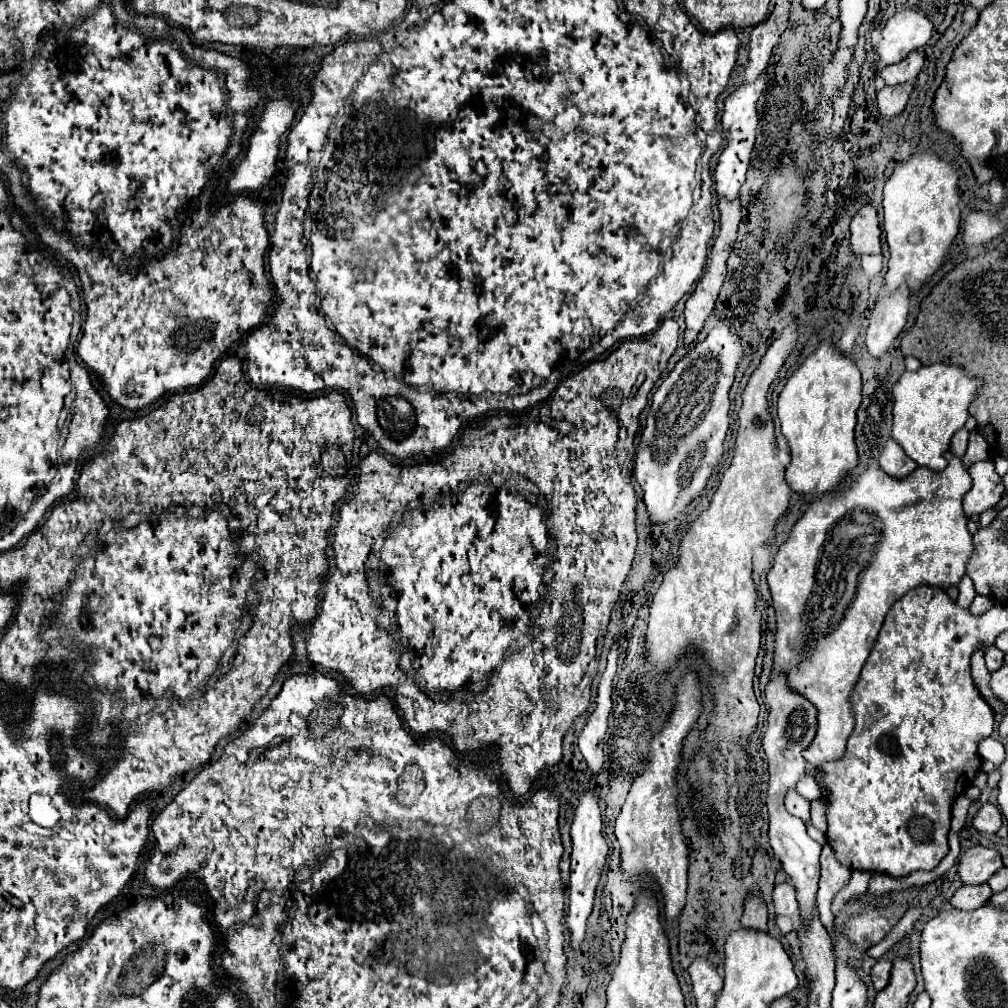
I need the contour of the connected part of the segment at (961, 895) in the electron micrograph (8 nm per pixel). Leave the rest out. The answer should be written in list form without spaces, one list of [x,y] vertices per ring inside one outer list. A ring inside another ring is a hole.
[[[988,884],[978,886],[962,886],[956,890],[956,894],[950,898],[950,904],[960,910],[976,910],[982,904],[986,904],[992,896],[992,890]]]

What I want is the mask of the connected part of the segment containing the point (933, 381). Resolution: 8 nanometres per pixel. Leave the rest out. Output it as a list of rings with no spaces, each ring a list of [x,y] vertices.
[[[932,364],[916,372],[904,372],[894,386],[894,426],[892,438],[918,464],[940,472],[946,468],[944,452],[950,448],[950,438],[968,420],[968,406],[980,388],[980,380],[968,378],[962,368]]]

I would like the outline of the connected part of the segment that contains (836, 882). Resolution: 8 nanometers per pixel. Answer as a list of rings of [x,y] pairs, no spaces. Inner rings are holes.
[[[824,844],[822,848],[820,862],[822,862],[822,876],[820,876],[820,888],[818,888],[820,922],[826,926],[830,934],[836,934],[836,924],[834,924],[834,914],[830,910],[830,902],[834,894],[846,884],[846,880],[850,880],[852,872],[840,866],[840,862],[836,862],[836,856],[828,844]]]

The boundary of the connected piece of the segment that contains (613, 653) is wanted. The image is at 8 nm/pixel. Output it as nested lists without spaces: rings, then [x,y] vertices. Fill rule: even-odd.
[[[614,638],[614,644],[612,644],[612,648],[608,652],[606,670],[600,676],[600,682],[598,682],[596,710],[588,716],[584,728],[582,728],[580,736],[578,736],[580,752],[584,754],[584,760],[588,762],[590,770],[594,774],[602,768],[602,764],[606,760],[602,742],[604,742],[604,734],[608,730],[608,716],[610,716],[610,710],[612,710],[610,694],[612,694],[612,678],[616,674],[616,660],[618,660],[618,640]]]

